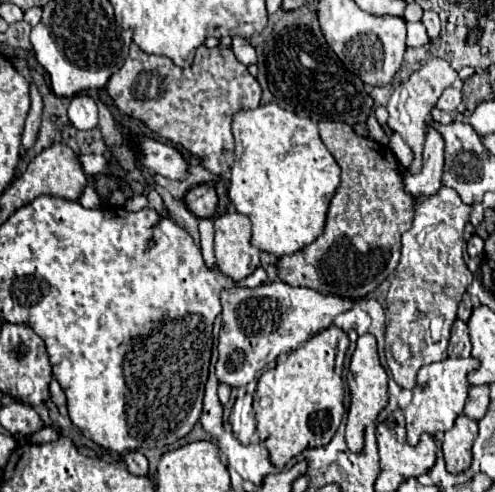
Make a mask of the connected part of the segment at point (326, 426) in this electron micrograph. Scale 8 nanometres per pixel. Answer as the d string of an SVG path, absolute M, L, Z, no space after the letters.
M328 327L292 351L286 363L266 369L254 393L256 433L270 453L274 467L284 467L308 447L328 445L344 415L344 353L348 335L340 327Z

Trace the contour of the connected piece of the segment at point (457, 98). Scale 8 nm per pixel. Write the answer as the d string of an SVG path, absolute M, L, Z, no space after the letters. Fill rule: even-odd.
M448 87L448 89L444 89L444 93L438 99L436 107L440 111L444 111L444 113L454 113L460 103L462 103L462 93L458 89L454 89L454 87Z

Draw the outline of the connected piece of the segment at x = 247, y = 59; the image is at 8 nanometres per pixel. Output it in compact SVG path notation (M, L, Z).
M234 37L234 47L232 47L236 59L244 65L252 65L256 63L256 51L254 47L246 41L246 39L240 39L240 37Z

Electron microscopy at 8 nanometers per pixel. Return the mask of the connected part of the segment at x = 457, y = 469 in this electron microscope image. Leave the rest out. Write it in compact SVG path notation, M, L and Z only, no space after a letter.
M460 415L450 431L444 433L442 451L446 469L450 473L462 473L472 463L472 443L478 435L478 423Z

